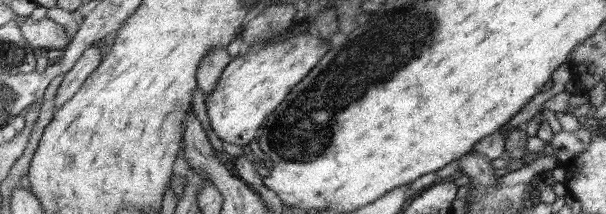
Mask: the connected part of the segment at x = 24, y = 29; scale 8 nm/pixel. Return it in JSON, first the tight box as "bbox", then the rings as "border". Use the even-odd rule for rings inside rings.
{"bbox":[18,16,67,52],"border":[[[45,16],[39,20],[27,17],[18,24],[18,27],[21,36],[31,48],[57,49],[62,52],[66,48],[67,33],[65,33],[65,29],[49,17]]]}

